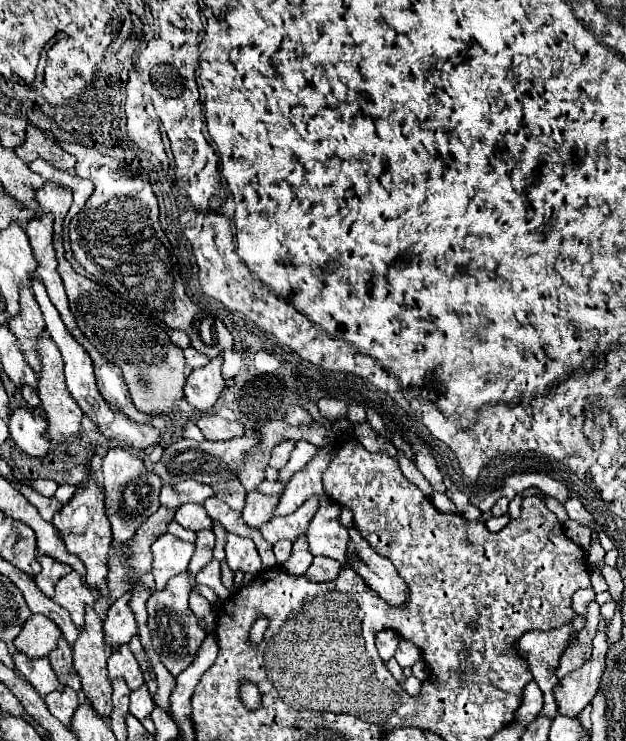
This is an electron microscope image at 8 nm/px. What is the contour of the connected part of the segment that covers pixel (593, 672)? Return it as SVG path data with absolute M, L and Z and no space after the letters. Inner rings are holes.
M600 616L600 625L592 641L592 659L586 661L584 667L568 673L556 687L554 687L554 699L558 705L560 715L574 717L580 713L596 695L602 671L604 671L604 657L608 653L608 643L604 629L606 621Z

